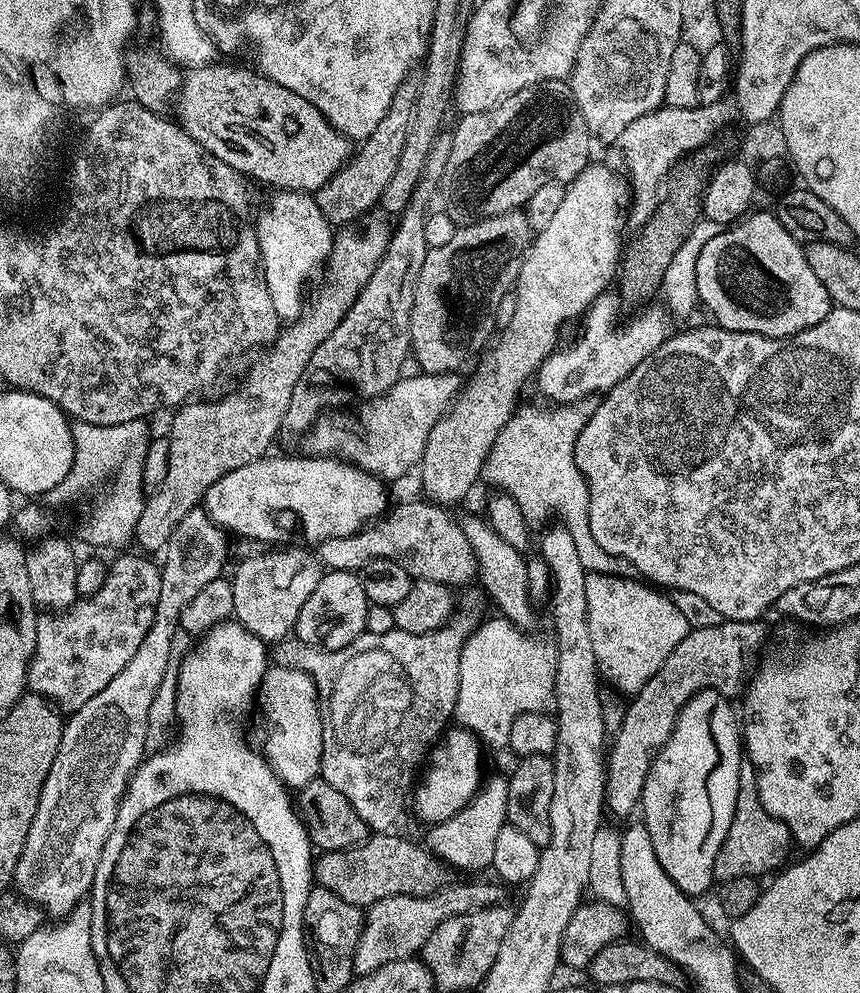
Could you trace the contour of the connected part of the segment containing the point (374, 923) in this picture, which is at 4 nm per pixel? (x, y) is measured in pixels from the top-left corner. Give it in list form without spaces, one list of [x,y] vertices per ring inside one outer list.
[[[453,882],[432,896],[382,898],[377,904],[367,909],[364,929],[352,955],[353,973],[367,974],[386,966],[386,962],[415,957],[423,949],[426,938],[430,938],[432,931],[442,922],[446,922],[446,918],[501,903],[505,899],[503,892],[505,889],[499,883],[496,884]]]

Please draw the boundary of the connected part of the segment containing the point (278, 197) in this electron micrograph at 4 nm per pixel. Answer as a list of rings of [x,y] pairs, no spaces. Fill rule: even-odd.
[[[281,189],[272,196],[270,211],[256,224],[260,263],[276,315],[291,322],[303,311],[304,282],[327,263],[332,253],[334,230],[311,193]]]

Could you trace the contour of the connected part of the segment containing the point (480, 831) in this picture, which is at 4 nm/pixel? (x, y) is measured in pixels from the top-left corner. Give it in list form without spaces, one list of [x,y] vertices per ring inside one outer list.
[[[492,776],[481,783],[476,795],[470,803],[454,818],[446,818],[446,822],[431,827],[428,832],[427,847],[445,864],[453,869],[461,868],[464,872],[480,872],[491,869],[494,858],[494,841],[498,838],[498,830],[502,830],[507,821],[506,794],[508,793],[508,777]]]

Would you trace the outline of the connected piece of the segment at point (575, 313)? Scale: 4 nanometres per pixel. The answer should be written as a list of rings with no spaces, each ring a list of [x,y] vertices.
[[[597,162],[589,163],[588,167],[582,170],[582,174],[578,174],[573,180],[567,181],[562,203],[558,205],[558,210],[554,213],[554,219],[548,223],[546,230],[535,233],[534,239],[520,267],[520,273],[514,285],[514,291],[517,296],[514,318],[511,319],[509,325],[502,328],[502,331],[499,333],[499,336],[501,335],[500,341],[498,341],[498,336],[495,343],[483,353],[482,359],[484,359],[484,361],[477,366],[476,373],[474,373],[469,380],[466,380],[466,383],[460,389],[460,393],[457,394],[452,405],[448,407],[448,411],[440,417],[438,422],[434,422],[434,426],[426,438],[426,446],[424,447],[424,453],[418,465],[418,473],[420,472],[420,480],[424,483],[425,493],[423,492],[423,495],[427,497],[429,501],[435,502],[441,506],[454,504],[462,499],[463,496],[475,486],[476,479],[477,482],[481,479],[484,463],[487,460],[487,455],[490,454],[491,447],[494,446],[495,439],[498,438],[498,434],[503,430],[503,427],[510,422],[511,416],[515,414],[518,405],[521,403],[520,391],[522,391],[527,384],[530,384],[530,381],[535,377],[536,372],[542,366],[542,362],[546,362],[548,355],[556,351],[558,345],[561,343],[560,331],[563,330],[564,324],[570,323],[571,320],[579,321],[595,300],[598,299],[603,292],[609,291],[610,285],[608,285],[608,283],[610,283],[611,280],[613,283],[613,281],[617,279],[618,269],[622,263],[622,243],[620,244],[620,239],[624,236],[624,228],[626,229],[626,213],[630,207],[630,188],[626,183],[625,177],[621,175],[619,171],[617,171],[618,173],[611,172],[606,165],[596,163]]]

